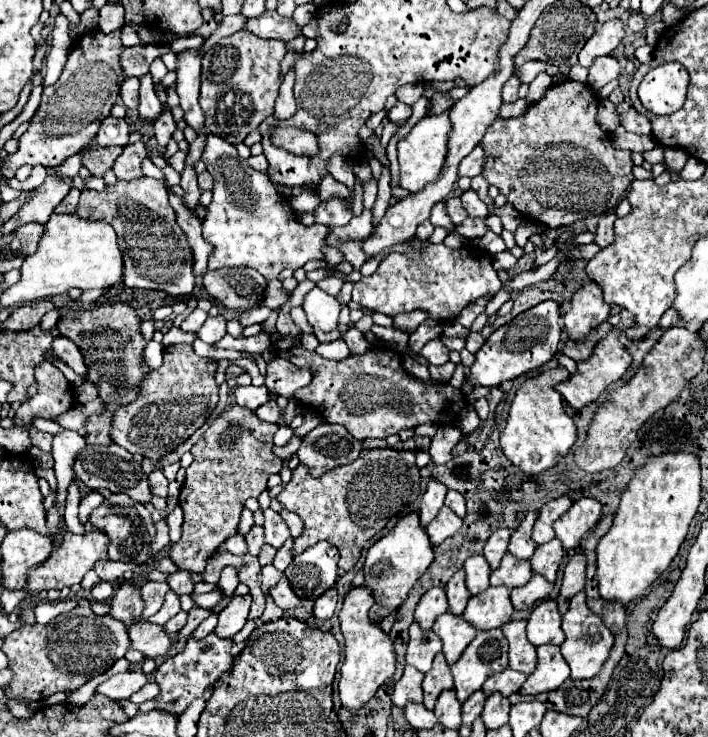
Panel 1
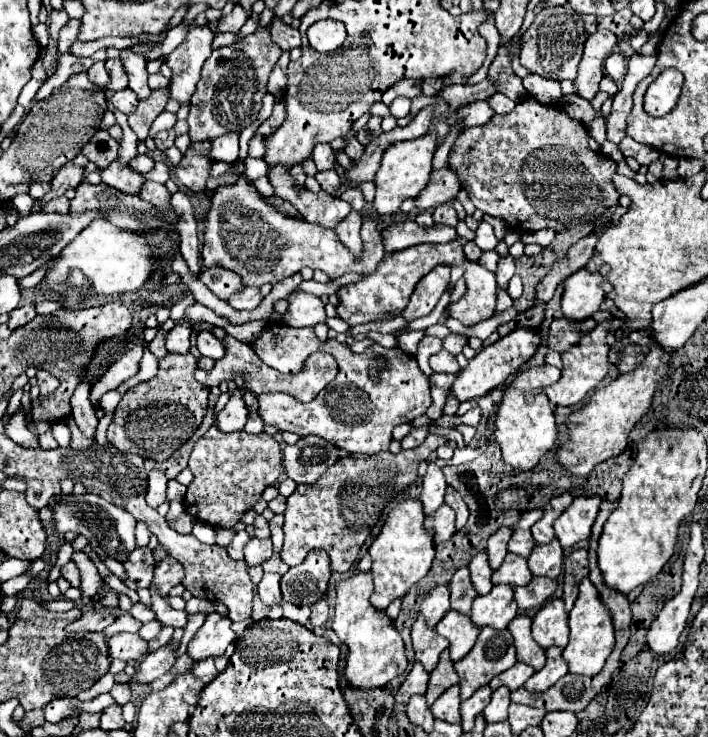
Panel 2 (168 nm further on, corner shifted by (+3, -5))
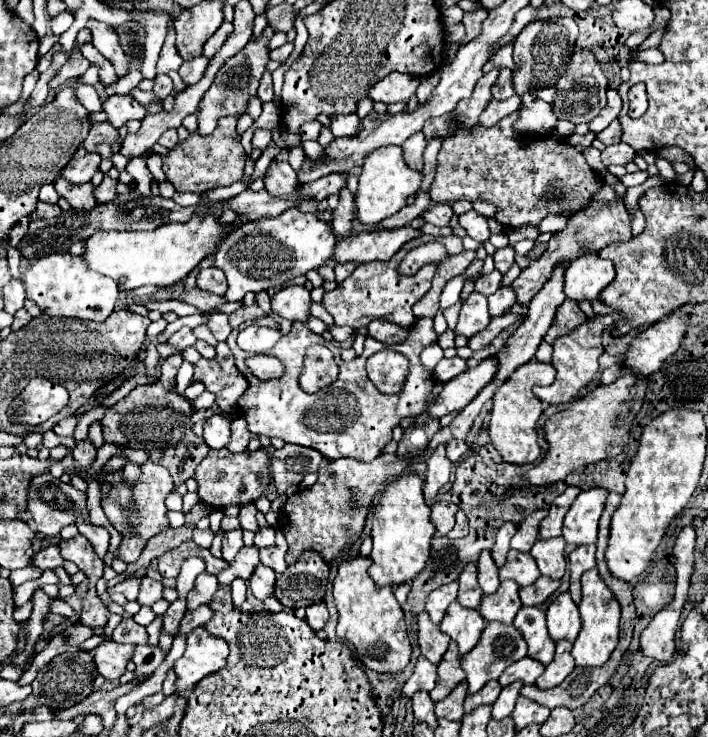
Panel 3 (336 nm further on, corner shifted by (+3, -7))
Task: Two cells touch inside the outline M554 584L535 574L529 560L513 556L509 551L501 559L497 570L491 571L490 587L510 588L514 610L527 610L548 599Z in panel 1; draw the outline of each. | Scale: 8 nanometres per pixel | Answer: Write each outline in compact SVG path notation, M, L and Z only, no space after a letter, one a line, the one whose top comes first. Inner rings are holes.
M507 551L501 559L499 568L491 571L490 587L518 588L527 584L533 573L529 560L522 560Z
M533 573L527 584L510 589L510 600L514 610L527 610L548 599L554 584L543 576Z

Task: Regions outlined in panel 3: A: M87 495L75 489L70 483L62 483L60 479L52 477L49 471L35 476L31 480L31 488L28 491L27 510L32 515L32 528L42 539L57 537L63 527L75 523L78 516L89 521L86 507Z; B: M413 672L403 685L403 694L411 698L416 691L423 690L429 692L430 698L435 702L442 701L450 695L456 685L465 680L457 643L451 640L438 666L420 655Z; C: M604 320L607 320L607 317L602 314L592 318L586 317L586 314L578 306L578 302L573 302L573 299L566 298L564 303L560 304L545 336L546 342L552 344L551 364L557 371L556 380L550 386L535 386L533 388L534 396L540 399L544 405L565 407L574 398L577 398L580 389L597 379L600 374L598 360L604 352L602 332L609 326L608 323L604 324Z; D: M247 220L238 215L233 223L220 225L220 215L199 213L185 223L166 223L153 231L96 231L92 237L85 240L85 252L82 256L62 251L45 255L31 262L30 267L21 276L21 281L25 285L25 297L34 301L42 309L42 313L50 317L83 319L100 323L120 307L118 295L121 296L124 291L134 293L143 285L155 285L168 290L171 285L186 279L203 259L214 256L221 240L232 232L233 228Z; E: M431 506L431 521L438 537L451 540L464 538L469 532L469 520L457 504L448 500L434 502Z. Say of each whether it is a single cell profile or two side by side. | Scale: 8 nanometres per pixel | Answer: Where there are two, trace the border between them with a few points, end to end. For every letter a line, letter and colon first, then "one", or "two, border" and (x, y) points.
A: one
B: two, border (437, 666), (435, 682), (431, 692)
C: two, border (588, 318), (569, 331), (551, 343)
D: two, border (82, 255), (84, 262), (90, 268), (110, 277), (115, 282), (120, 293)
E: two, border (458, 509), (454, 515), (453, 527), (446, 536)

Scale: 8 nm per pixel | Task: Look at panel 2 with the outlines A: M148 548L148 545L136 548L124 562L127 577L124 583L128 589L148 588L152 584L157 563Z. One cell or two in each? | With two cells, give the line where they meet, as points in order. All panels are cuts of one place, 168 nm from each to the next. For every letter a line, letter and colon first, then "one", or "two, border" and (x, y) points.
A: one

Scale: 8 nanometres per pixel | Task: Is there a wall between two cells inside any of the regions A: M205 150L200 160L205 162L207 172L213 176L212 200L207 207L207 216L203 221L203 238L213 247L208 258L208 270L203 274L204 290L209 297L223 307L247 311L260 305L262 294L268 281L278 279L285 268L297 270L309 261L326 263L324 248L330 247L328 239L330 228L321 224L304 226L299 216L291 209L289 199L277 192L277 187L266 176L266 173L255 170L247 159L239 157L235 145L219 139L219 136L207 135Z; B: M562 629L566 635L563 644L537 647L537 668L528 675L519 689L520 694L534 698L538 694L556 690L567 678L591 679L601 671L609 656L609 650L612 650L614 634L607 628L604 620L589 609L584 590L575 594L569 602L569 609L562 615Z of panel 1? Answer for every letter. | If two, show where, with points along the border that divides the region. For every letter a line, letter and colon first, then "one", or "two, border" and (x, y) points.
A: two, border (209, 271), (224, 266), (247, 265), (261, 273), (268, 280)
B: two, border (560, 646), (560, 653), (569, 667), (570, 676)

